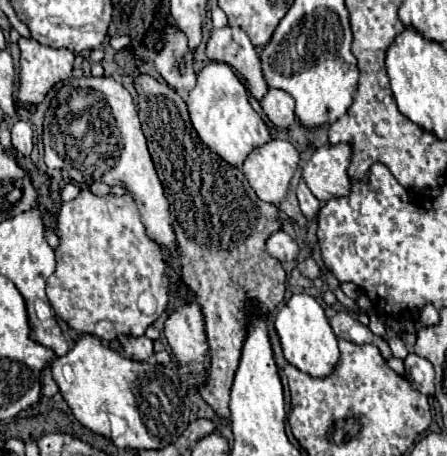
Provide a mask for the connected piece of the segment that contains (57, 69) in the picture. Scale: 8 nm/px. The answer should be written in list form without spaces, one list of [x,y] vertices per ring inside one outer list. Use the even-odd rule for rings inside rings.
[[[20,37],[18,46],[22,51],[18,99],[22,103],[38,105],[58,81],[70,77],[74,67],[74,53],[68,49],[44,47],[26,37]]]

